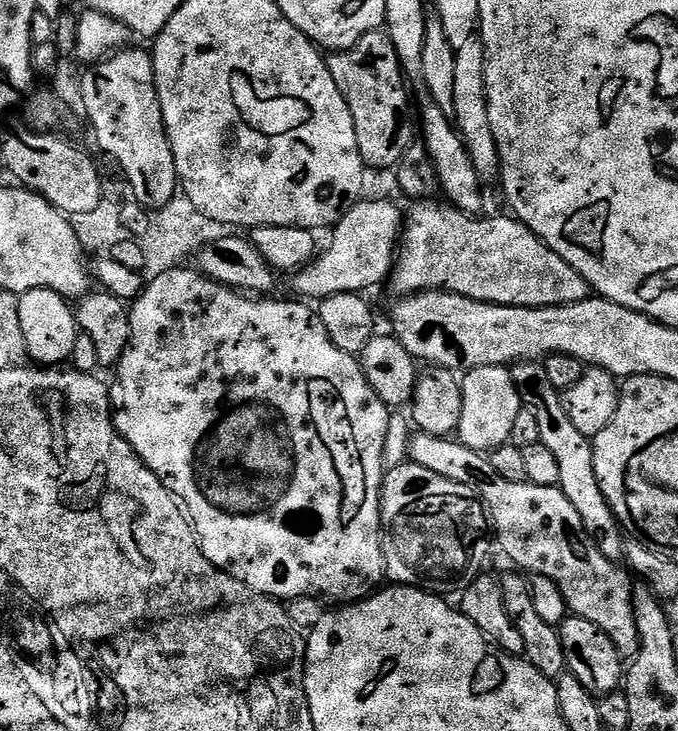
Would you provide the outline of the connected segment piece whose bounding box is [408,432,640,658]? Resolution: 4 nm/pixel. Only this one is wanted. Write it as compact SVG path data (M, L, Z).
M425 432L413 435L408 460L418 466L426 466L426 470L434 470L434 474L442 474L442 478L450 478L450 482L458 482L474 490L488 509L490 524L494 529L494 540L499 551L501 548L517 564L515 565L517 569L532 576L550 578L550 582L554 582L554 586L562 590L562 598L566 598L569 613L586 618L586 622L594 622L594 626L598 626L598 630L602 630L610 638L610 642L614 642L621 658L631 658L640 653L640 639L632 605L633 581L628 581L629 573L619 563L606 558L606 554L598 550L590 534L586 534L582 518L578 518L578 510L570 506L570 498L562 494L559 486L551 488L527 482L506 482L506 478L494 474L494 466L490 466L485 453L470 450L465 444L447 436L431 436Z

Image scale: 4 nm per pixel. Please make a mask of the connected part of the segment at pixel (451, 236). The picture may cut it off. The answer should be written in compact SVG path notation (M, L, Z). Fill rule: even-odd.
M429 198L426 200L421 200L419 202L413 203L413 208L406 212L406 219L402 224L402 231L400 234L400 243L398 245L398 251L396 254L396 262L392 266L392 274L390 277L390 285L392 284L392 288L397 293L395 294L397 297L403 298L405 296L415 296L417 292L453 292L454 294L458 294L459 296L465 296L466 298L470 298L471 300L477 300L478 302L486 302L487 304L501 304L502 306L510 306L511 308L558 308L563 304L574 304L580 303L583 300L589 299L590 289L588 283L586 282L586 278L582 278L582 274L578 274L578 270L574 270L574 266L570 266L570 262L566 262L562 258L558 258L558 254L554 254L554 250L550 250L550 246L546 246L539 240L538 237L533 234L530 229L524 224L520 223L519 220L513 218L511 215L505 214L505 216L492 216L489 220L480 220L484 218L477 218L472 214L465 214L463 212L459 212L457 208L453 208L451 206L447 206L445 203L439 202L440 204L435 204L437 201L435 199Z

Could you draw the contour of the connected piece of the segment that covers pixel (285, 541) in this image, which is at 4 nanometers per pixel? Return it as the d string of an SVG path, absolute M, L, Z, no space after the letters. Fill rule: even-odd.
M190 266L172 268L166 270L164 274L158 274L157 277L149 279L145 283L144 291L140 293L140 297L131 301L128 313L130 318L130 342L126 342L126 350L115 366L114 375L116 375L116 381L111 381L110 384L112 421L118 430L118 434L122 438L126 438L126 442L130 442L130 446L136 451L138 458L142 458L144 465L171 490L173 496L186 509L188 518L196 530L196 536L200 540L202 554L206 554L206 558L210 558L210 562L214 566L218 566L218 570L230 574L238 582L245 584L250 590L281 602L297 600L303 596L313 596L315 600L321 602L333 600L333 605L336 606L351 604L357 600L365 600L366 597L377 591L386 580L384 546L380 539L380 487L384 484L386 471L384 467L384 443L386 442L386 430L388 429L388 417L390 415L388 405L382 402L382 398L378 398L378 394L372 389L370 382L366 382L366 374L360 369L359 359L346 354L342 350L338 350L338 346L334 346L334 342L330 342L330 334L326 334L326 326L322 326L319 315L313 309L311 312L308 309L311 307L307 303L301 302L296 298L291 298L292 300L253 298L251 295L241 294L237 289L227 288L226 285L212 280L197 271L195 267L192 267L193 269L188 267Z

